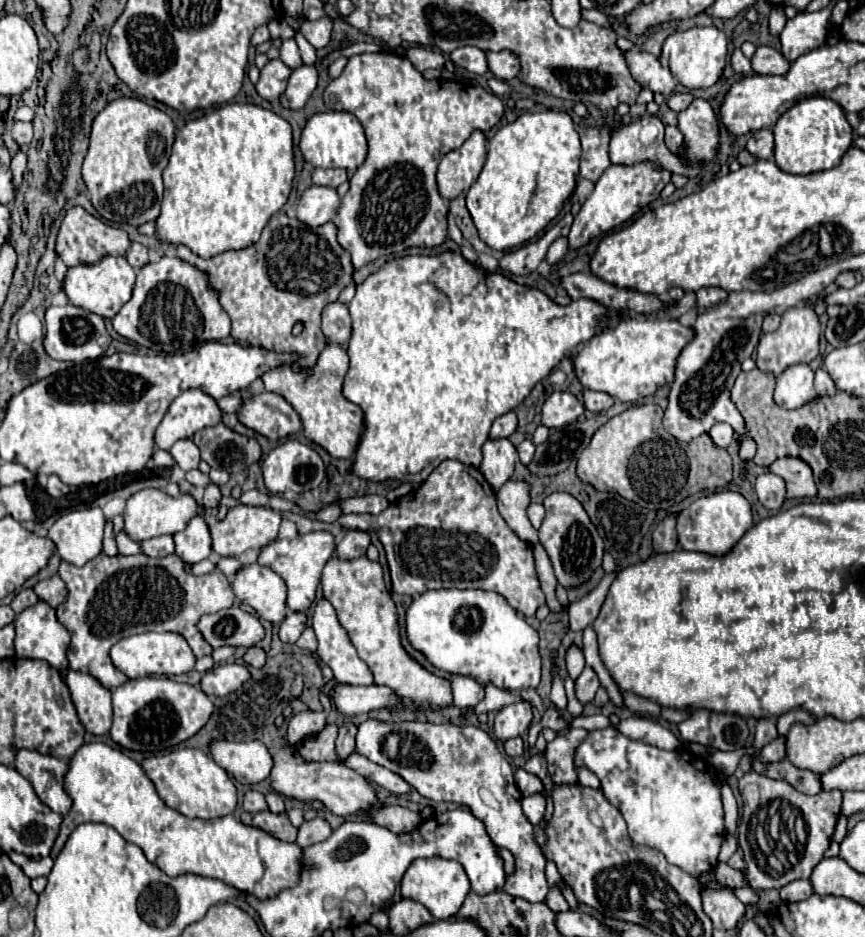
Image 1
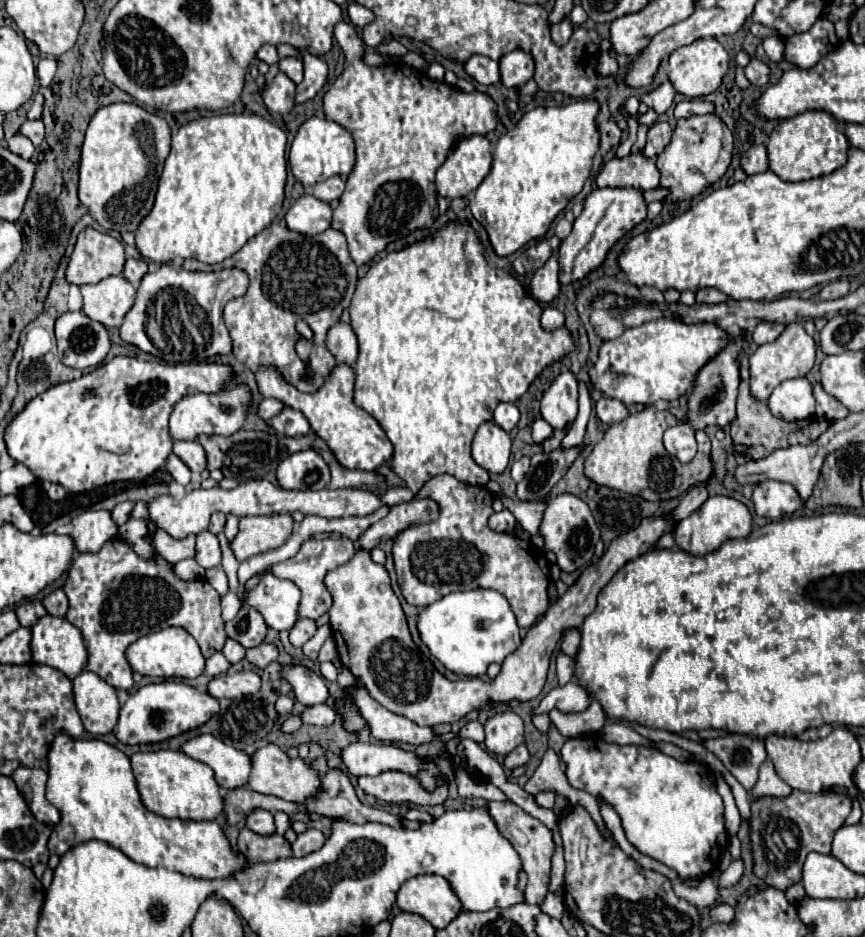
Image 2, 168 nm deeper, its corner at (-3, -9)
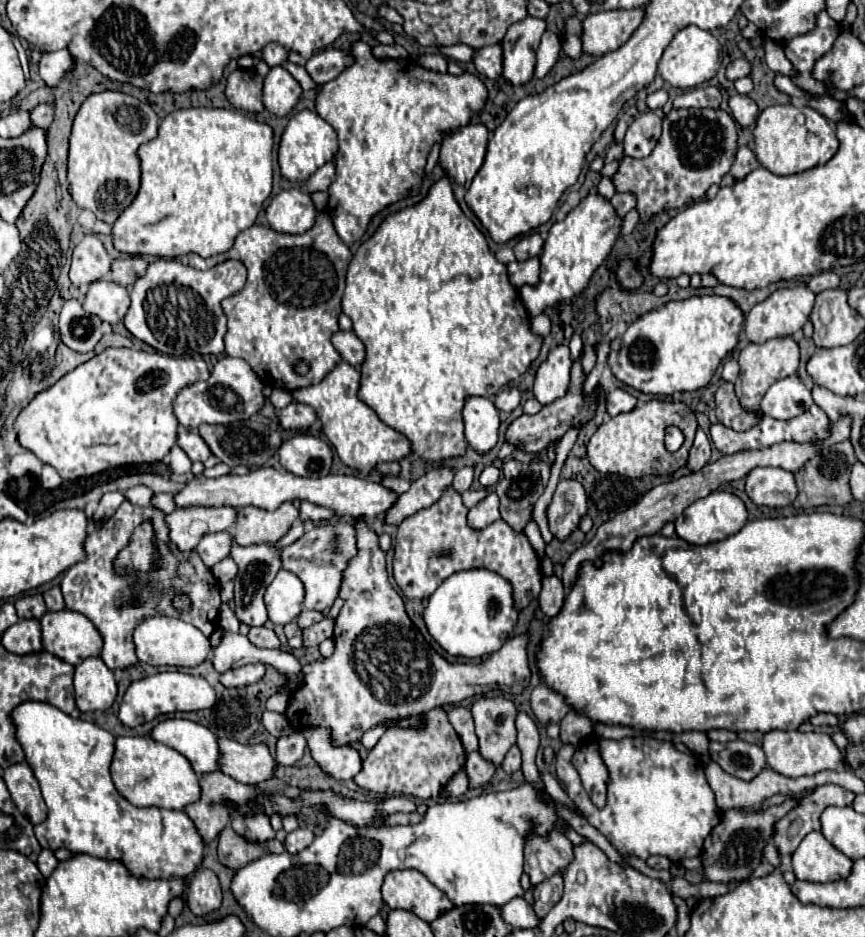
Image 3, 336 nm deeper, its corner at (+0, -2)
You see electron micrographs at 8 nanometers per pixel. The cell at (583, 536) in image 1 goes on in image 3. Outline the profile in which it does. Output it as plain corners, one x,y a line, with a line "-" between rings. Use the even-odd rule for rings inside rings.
560,480
552,498
552,504
546,508
548,526
554,538
560,542
568,540
574,530
578,530
580,520
586,516
586,492
576,480

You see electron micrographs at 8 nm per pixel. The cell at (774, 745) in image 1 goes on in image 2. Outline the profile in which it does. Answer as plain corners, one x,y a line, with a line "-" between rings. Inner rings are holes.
765,761
763,767
759,769
759,781
755,783
753,791
751,791
751,799
759,799
759,797
787,797
793,789
779,779
779,775
775,773
775,767
771,761

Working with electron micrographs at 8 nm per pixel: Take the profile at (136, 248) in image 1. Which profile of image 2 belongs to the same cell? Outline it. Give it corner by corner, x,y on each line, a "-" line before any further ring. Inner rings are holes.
127,259
125,267
123,267
123,277
137,287
139,281
143,279
143,275
147,273
147,261
145,259

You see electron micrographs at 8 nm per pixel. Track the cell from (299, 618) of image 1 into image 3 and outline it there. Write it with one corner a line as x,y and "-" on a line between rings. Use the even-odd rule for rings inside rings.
302,610
300,612
300,616
298,616
298,626
304,630
304,628
308,628
308,626
312,626
312,624
316,624
316,622
320,622
324,616
322,616
322,612
316,612
316,610

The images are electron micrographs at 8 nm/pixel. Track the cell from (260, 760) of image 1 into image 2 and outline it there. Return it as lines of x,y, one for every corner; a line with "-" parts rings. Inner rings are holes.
197,735
181,745
181,751
191,759
203,761
215,773
215,781
221,789
235,789
247,783
251,771
251,759
247,753
225,745
213,735

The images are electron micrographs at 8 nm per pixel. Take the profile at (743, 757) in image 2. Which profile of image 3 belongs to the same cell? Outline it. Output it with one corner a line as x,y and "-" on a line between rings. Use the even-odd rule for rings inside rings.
732,740
726,744
710,742
710,756
724,772
740,780
752,780
762,768
766,768
764,750
744,740

